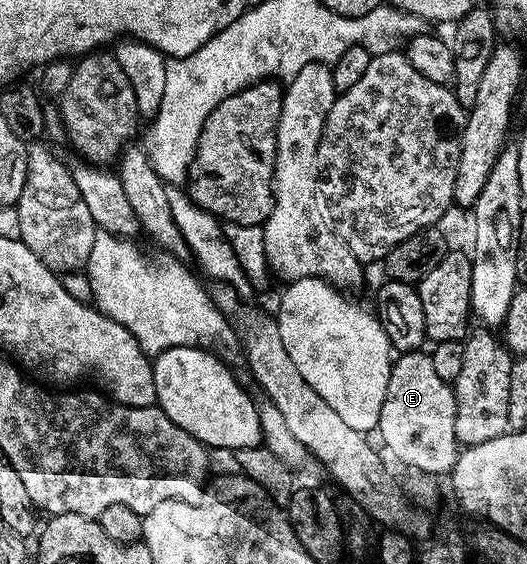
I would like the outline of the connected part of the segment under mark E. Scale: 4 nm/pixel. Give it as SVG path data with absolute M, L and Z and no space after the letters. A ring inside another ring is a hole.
M424 349L403 352L392 365L378 428L378 436L388 446L389 453L405 463L405 468L447 476L462 450L454 433L455 416L456 392L438 377L431 354Z

